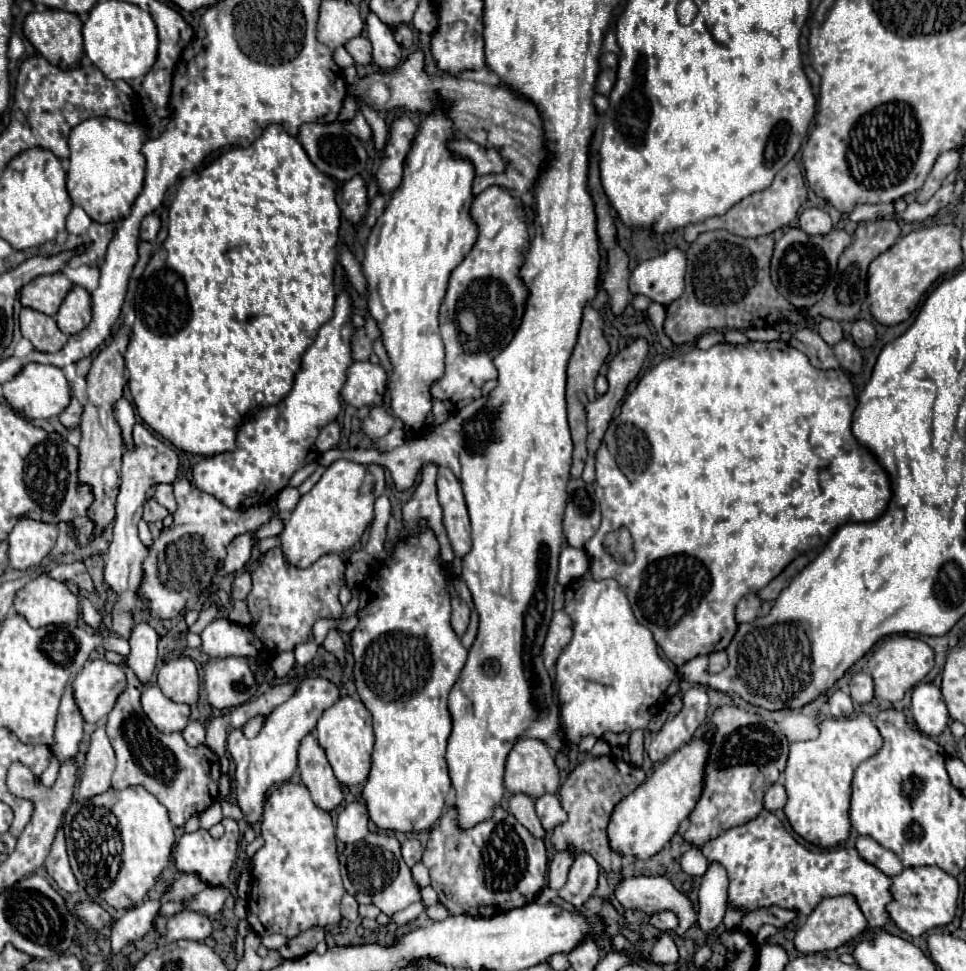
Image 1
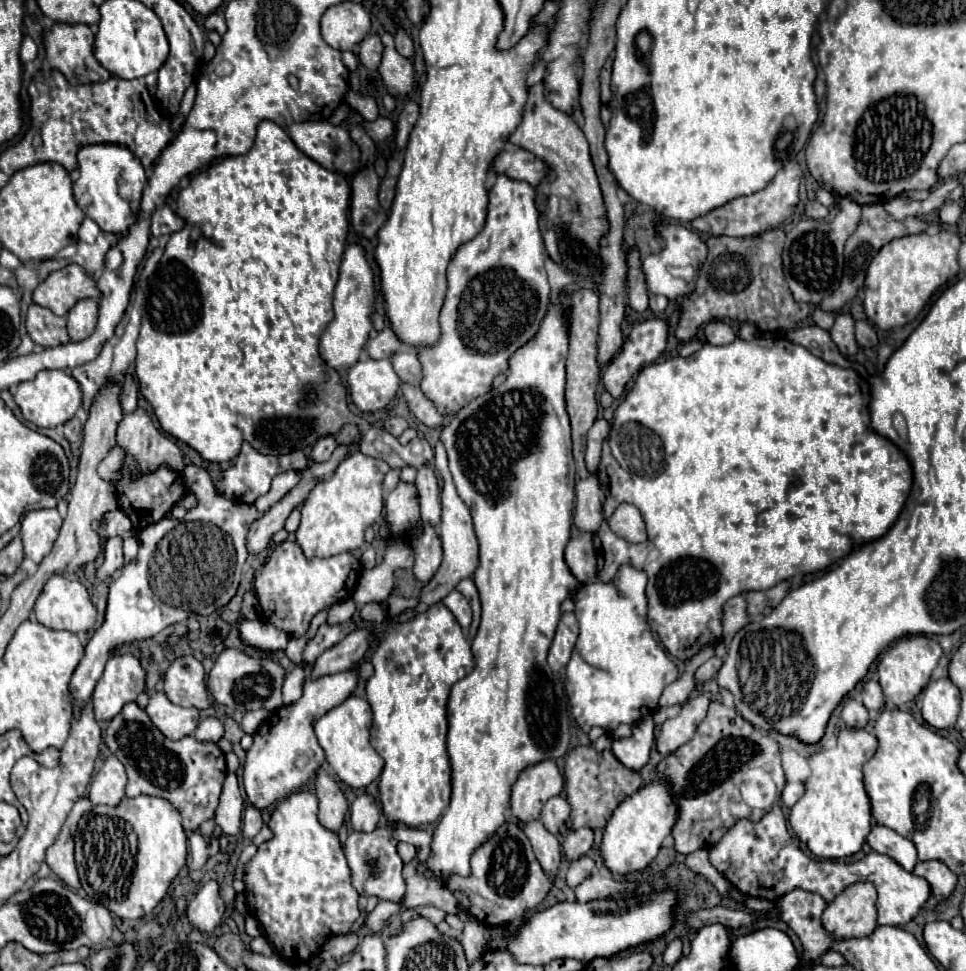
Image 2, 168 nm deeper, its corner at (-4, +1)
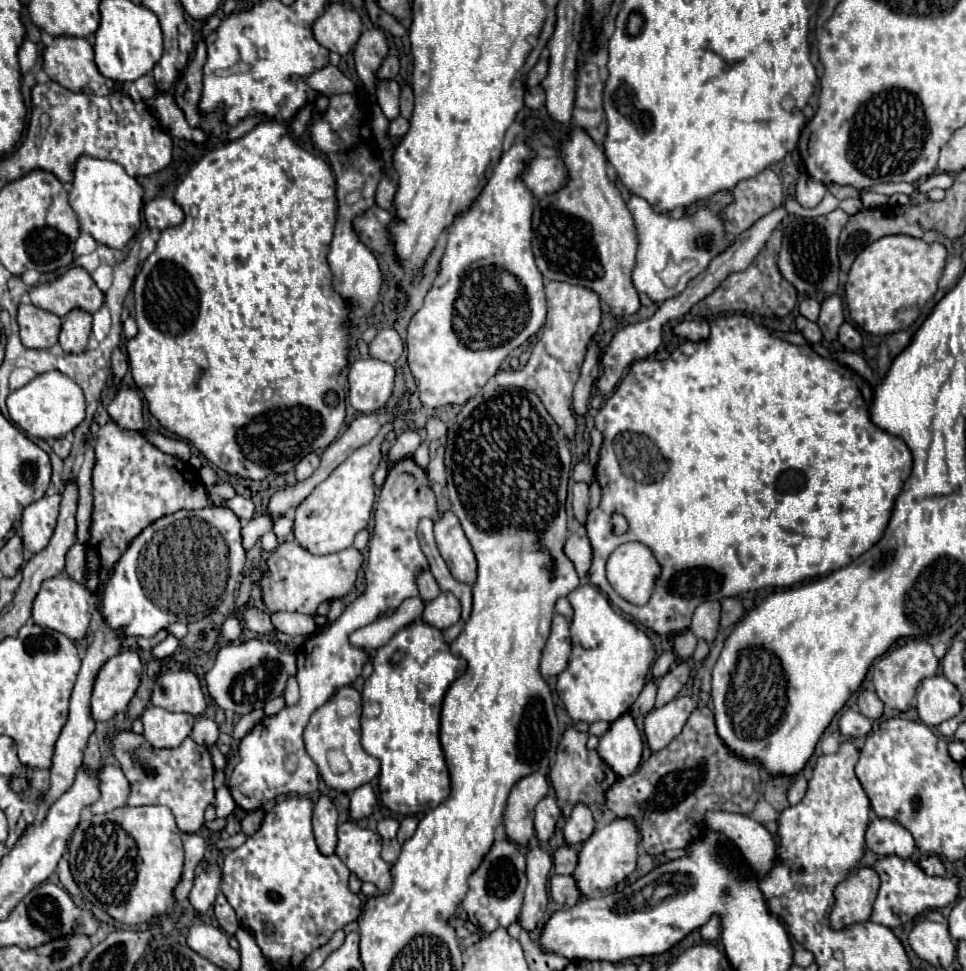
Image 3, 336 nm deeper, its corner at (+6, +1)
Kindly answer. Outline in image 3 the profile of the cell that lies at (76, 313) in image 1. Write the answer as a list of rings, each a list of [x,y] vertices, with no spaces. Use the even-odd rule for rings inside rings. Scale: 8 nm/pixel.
[[[71,310],[67,316],[63,316],[63,326],[59,334],[61,348],[71,354],[85,352],[91,336],[91,322],[93,318],[85,310]]]

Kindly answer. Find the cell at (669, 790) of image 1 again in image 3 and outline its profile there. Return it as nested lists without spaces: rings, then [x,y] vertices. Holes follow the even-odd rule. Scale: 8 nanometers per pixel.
[[[625,818],[613,820],[605,828],[593,832],[593,836],[583,844],[583,848],[579,852],[577,868],[573,872],[579,892],[585,898],[589,898],[595,890],[609,890],[609,888],[617,886],[619,882],[623,882],[635,870],[639,840],[641,838],[637,838],[637,826],[633,826],[633,822],[629,822]]]

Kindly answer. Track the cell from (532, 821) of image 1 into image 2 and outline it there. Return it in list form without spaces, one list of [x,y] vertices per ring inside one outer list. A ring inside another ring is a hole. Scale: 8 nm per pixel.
[[[533,820],[523,824],[523,832],[527,834],[535,856],[539,858],[539,864],[543,866],[543,870],[547,872],[547,876],[553,880],[553,876],[557,874],[559,862],[561,862],[561,846],[555,834],[551,834],[541,820]]]

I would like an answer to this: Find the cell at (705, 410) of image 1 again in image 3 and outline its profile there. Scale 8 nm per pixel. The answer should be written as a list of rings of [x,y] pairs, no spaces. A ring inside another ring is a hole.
[[[729,314],[721,316],[717,320],[709,322],[711,332],[707,340],[699,342],[685,342],[681,344],[667,360],[641,360],[635,362],[627,376],[617,386],[615,394],[603,404],[599,414],[595,416],[595,428],[603,434],[603,448],[599,452],[599,464],[595,468],[595,478],[601,484],[601,506],[593,512],[589,512],[585,528],[591,540],[593,548],[593,564],[589,570],[589,580],[599,586],[603,594],[609,596],[609,600],[621,608],[625,614],[631,614],[635,620],[645,624],[647,628],[655,630],[663,638],[667,634],[679,634],[681,630],[689,628],[693,610],[707,600],[723,600],[727,596],[745,594],[751,590],[759,590],[765,586],[793,586],[803,580],[811,580],[817,576],[827,576],[833,570],[839,570],[847,564],[851,564],[855,558],[859,558],[863,552],[867,552],[885,532],[885,526],[889,522],[893,502],[903,488],[903,482],[911,474],[911,450],[907,444],[875,426],[869,418],[869,404],[873,400],[873,388],[867,380],[861,380],[859,376],[853,376],[853,370],[837,364],[831,358],[819,356],[809,346],[795,346],[791,342],[785,342],[777,336],[773,336],[773,330],[757,324],[753,318],[745,314]],[[611,514],[623,514],[627,518],[627,532],[621,536],[615,536]],[[625,542],[643,542],[647,544],[655,558],[661,562],[661,576],[655,584],[655,592],[651,600],[645,606],[633,606],[627,600],[617,600],[615,590],[605,578],[605,562],[609,554]]]

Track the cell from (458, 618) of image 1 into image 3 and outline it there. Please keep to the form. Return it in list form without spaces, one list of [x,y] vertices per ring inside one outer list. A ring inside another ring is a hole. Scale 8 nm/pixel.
[[[441,592],[433,602],[429,602],[423,610],[421,620],[433,628],[445,630],[453,626],[461,618],[461,604],[451,592]]]

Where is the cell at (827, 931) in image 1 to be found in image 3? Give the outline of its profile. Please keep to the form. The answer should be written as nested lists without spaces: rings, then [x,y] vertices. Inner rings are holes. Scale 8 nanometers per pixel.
[[[859,868],[849,874],[849,878],[835,888],[835,908],[829,916],[831,926],[845,928],[869,920],[879,884],[881,880],[873,868]]]

